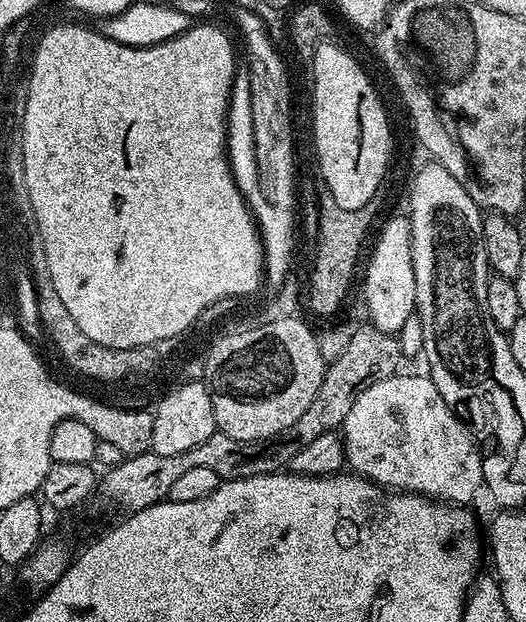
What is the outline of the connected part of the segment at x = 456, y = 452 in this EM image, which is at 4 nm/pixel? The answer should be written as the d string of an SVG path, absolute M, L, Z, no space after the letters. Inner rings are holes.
M395 375L372 383L372 387L368 387L368 391L364 391L360 399L352 403L352 411L348 411L348 419L341 428L346 451L345 464L357 476L373 481L387 490L401 491L407 495L417 495L459 507L469 506L469 501L477 495L478 489L480 493L483 488L482 454L471 430L461 417L454 414L454 410L447 407L429 375L402 376Z

